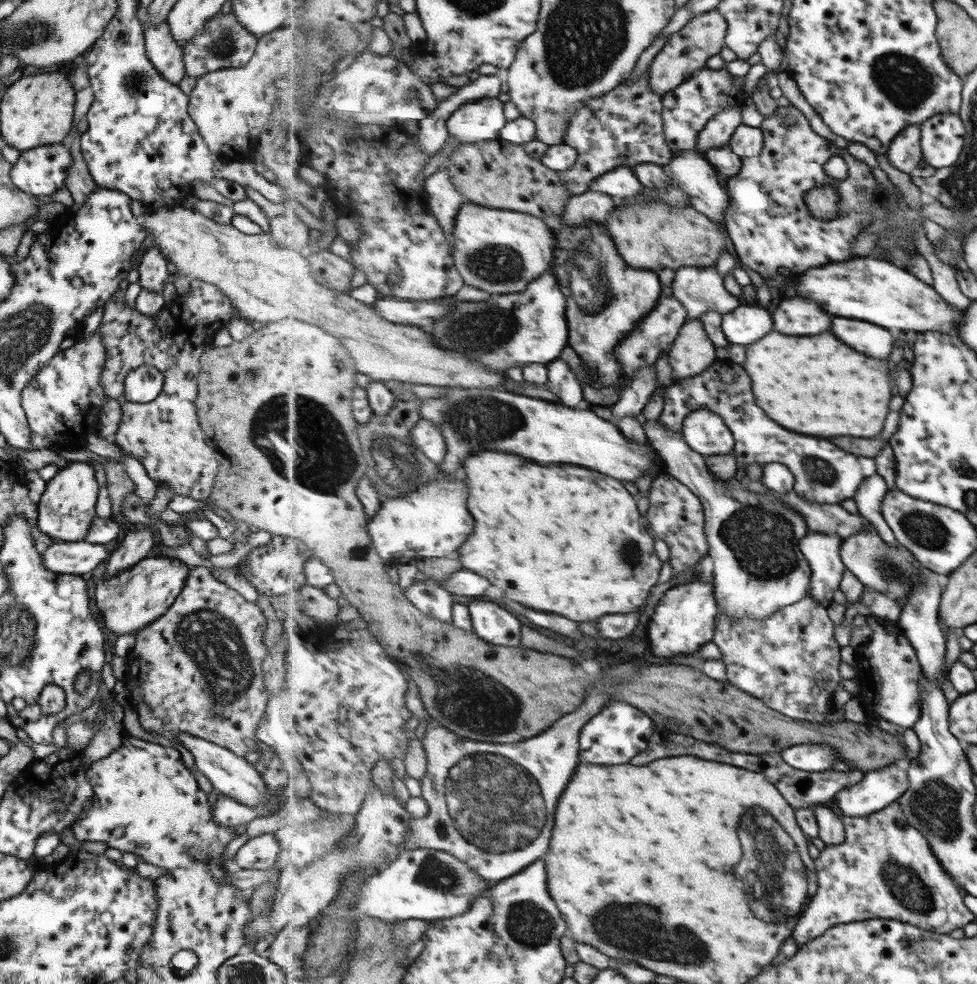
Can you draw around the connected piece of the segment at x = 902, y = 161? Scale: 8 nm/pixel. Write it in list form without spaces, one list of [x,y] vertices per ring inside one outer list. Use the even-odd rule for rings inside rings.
[[[913,125],[903,130],[894,138],[886,156],[895,169],[908,175],[917,173],[919,162],[924,160],[922,128],[919,125]]]

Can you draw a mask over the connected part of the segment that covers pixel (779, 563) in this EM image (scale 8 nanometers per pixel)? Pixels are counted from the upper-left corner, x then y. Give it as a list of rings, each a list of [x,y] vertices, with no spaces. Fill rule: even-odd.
[[[647,420],[645,423],[649,442],[658,451],[668,467],[669,474],[686,484],[702,500],[706,511],[706,535],[713,558],[715,600],[721,612],[743,620],[767,620],[777,610],[799,603],[810,594],[812,569],[810,562],[800,550],[803,538],[810,531],[806,518],[794,508],[775,497],[758,495],[749,491],[734,491],[711,475],[705,456],[699,455],[687,444],[681,432],[669,430],[662,421]]]

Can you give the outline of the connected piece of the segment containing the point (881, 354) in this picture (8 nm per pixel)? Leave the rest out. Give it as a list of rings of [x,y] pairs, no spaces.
[[[837,316],[833,318],[833,332],[835,330],[841,340],[847,340],[847,344],[851,344],[855,350],[867,356],[887,360],[891,352],[894,352],[896,336],[895,332],[888,328],[881,328],[863,320],[847,320]]]

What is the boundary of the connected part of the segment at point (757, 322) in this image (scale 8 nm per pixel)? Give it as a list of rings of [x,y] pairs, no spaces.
[[[739,306],[724,314],[722,329],[731,343],[753,344],[775,328],[773,314],[759,306]]]

